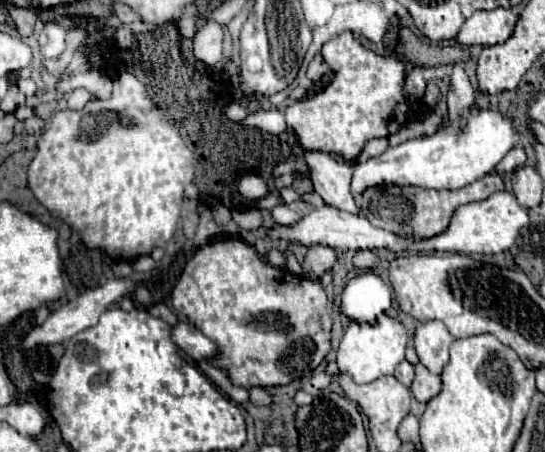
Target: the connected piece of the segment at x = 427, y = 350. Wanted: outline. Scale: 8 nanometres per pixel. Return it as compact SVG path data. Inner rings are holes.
M441 321L419 323L413 333L413 345L419 355L419 361L431 371L441 373L449 361L449 345L453 337Z

